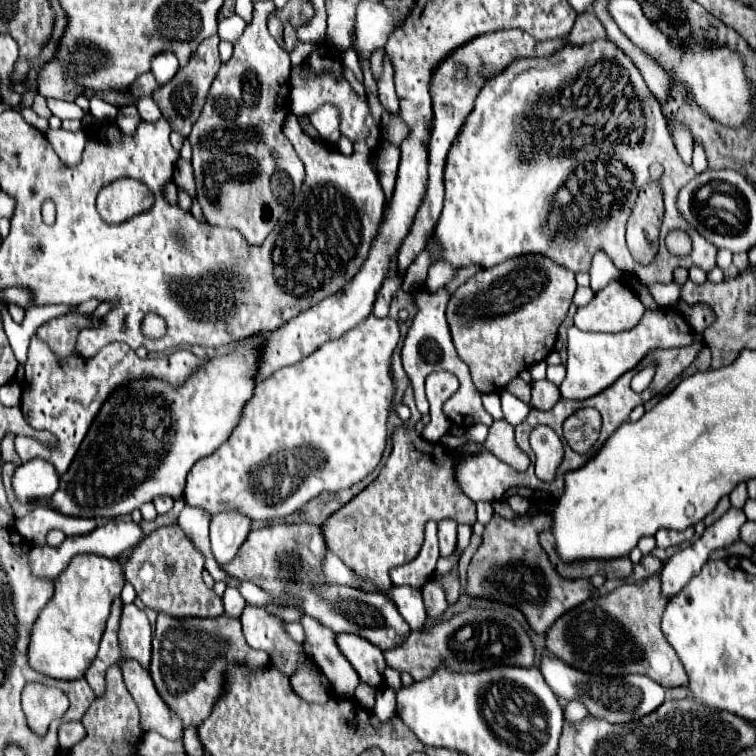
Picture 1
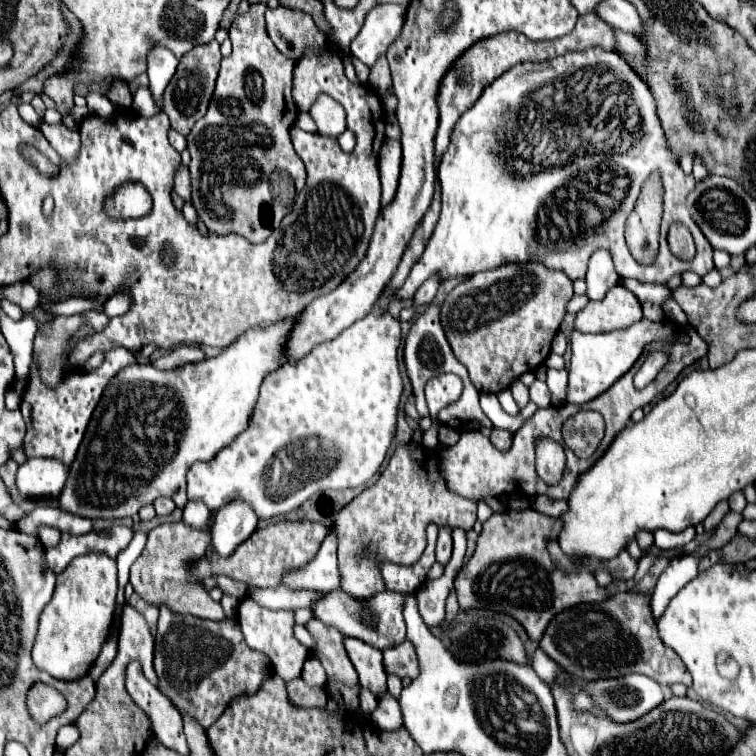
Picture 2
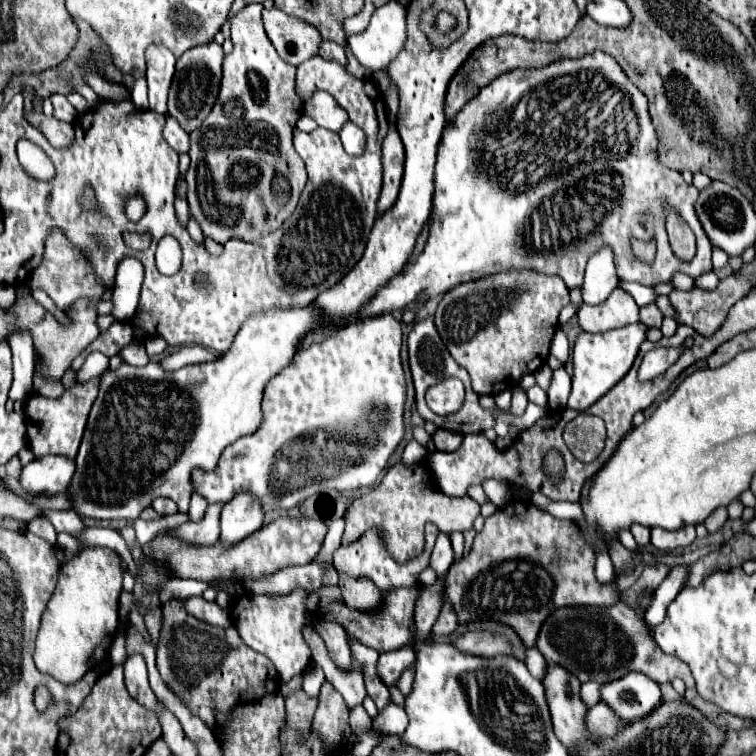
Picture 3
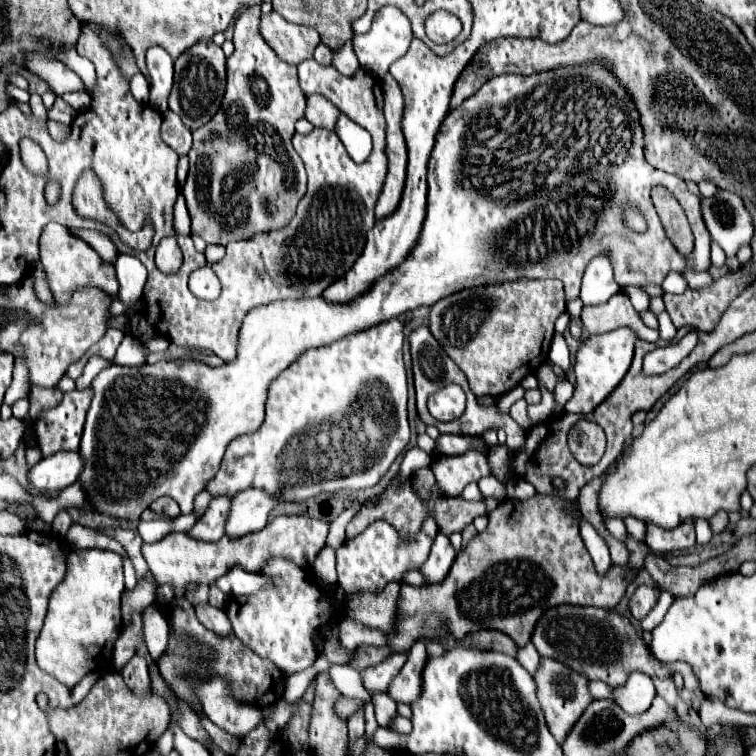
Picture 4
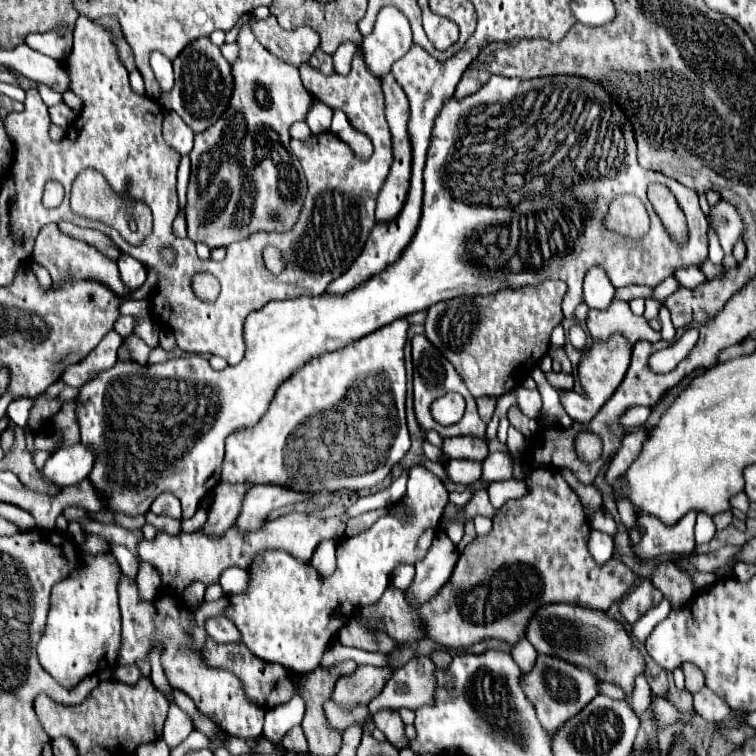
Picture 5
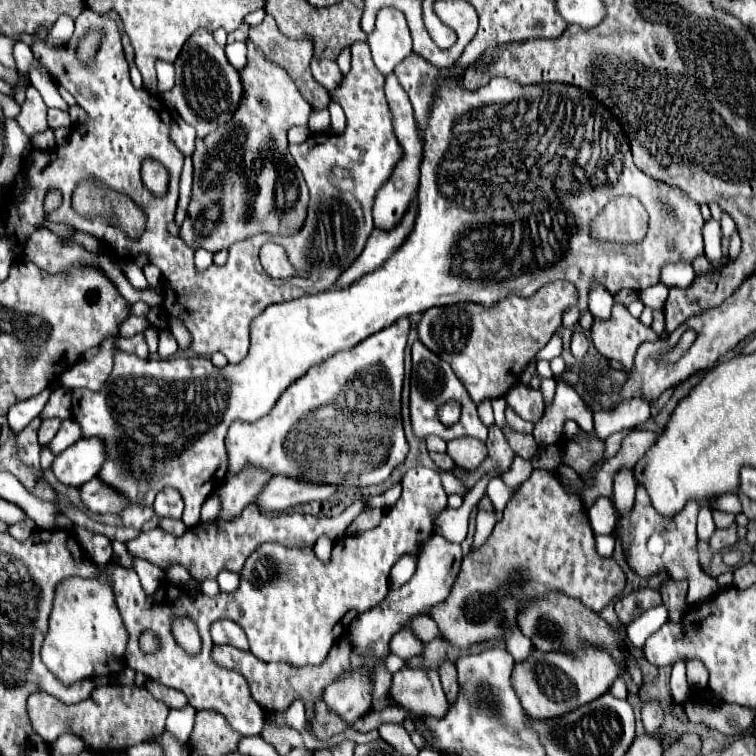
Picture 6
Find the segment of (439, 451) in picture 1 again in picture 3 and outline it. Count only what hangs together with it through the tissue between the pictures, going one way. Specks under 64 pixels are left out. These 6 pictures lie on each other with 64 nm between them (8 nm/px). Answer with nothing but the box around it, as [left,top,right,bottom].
[338,460,480,610]

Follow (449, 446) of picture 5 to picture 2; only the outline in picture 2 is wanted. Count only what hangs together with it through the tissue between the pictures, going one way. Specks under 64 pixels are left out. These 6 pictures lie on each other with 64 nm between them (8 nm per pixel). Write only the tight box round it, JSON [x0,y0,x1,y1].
[440,426,460,446]

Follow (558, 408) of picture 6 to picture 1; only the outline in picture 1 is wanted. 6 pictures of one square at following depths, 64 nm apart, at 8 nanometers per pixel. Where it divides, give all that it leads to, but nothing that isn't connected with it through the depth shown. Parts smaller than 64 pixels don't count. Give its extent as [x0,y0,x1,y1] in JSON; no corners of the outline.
[560,308,704,400]

